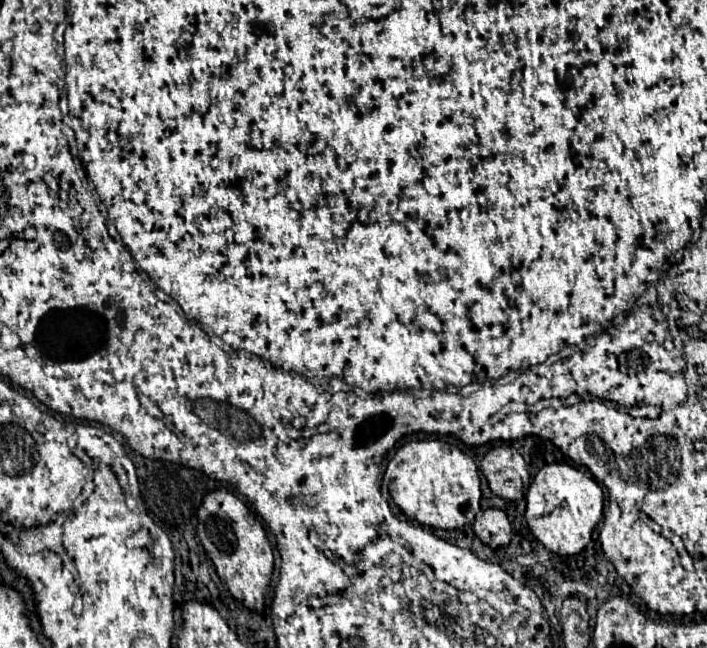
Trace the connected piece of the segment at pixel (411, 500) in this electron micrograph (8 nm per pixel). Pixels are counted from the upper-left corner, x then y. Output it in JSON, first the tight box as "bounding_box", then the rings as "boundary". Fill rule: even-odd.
{"bounding_box":[387,439,482,529],"boundary":[[[421,439],[421,441],[409,441],[403,447],[397,449],[393,459],[387,467],[391,475],[391,497],[397,503],[397,507],[413,521],[433,527],[433,529],[459,529],[473,521],[473,517],[481,510],[482,492],[478,467],[475,461],[465,455],[459,447],[451,443],[441,443],[437,439]]]}

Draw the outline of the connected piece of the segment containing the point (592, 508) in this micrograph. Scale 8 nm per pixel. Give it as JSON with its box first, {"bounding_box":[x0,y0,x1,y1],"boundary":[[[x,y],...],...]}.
{"bounding_box":[525,463,603,555],"boundary":[[[567,463],[545,465],[527,489],[525,519],[531,533],[557,555],[575,555],[591,541],[591,531],[603,517],[603,489],[593,477]]]}

